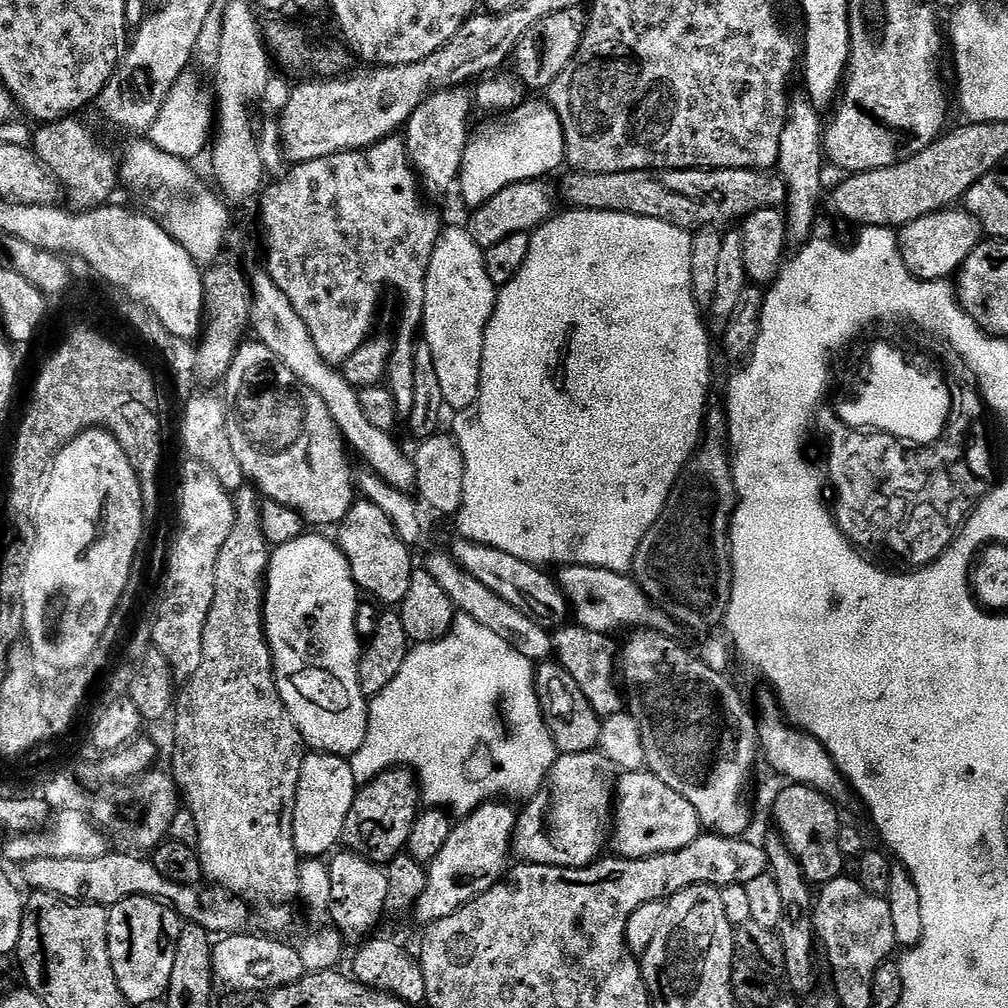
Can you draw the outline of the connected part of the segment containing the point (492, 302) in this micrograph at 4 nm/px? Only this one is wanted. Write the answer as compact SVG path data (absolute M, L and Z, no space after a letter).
M445 227L440 233L438 242L434 246L434 254L430 258L430 266L426 274L426 298L424 299L424 323L422 325L422 339L430 346L431 352L434 354L434 367L438 373L438 382L442 386L442 398L445 405L449 409L463 410L474 406L474 402L478 402L478 394L480 393L480 383L482 382L482 350L484 349L484 339L486 338L486 326L490 322L490 318L496 309L496 298L498 295L498 286L494 282L490 282L490 274L486 274L486 262L484 261L485 249L481 248L478 242L474 242L474 238L467 230L467 227L460 228Z

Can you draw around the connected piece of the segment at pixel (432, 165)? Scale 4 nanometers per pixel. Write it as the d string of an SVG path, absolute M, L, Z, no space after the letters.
M464 90L433 92L411 115L404 127L407 156L415 168L421 185L432 194L442 194L459 181L464 148L468 145L468 111L474 104Z

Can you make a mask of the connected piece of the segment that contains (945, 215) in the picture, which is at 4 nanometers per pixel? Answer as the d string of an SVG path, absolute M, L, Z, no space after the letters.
M945 210L926 214L905 228L899 229L898 247L904 259L904 265L919 280L942 280L959 273L966 258L982 242L982 229L966 210Z

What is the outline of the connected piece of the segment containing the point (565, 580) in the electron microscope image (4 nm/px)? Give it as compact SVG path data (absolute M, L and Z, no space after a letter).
M569 564L559 569L558 583L570 605L575 623L586 630L616 633L618 628L639 630L650 628L657 632L671 633L673 621L642 591L631 575L598 566Z

